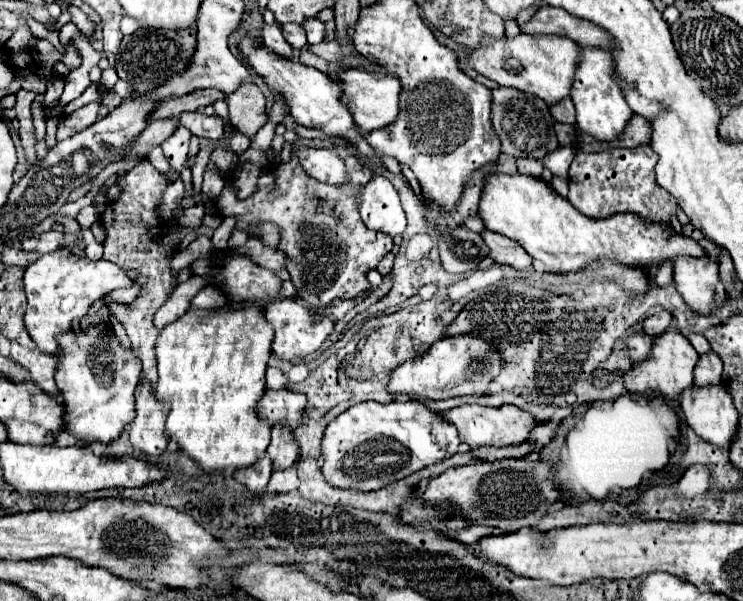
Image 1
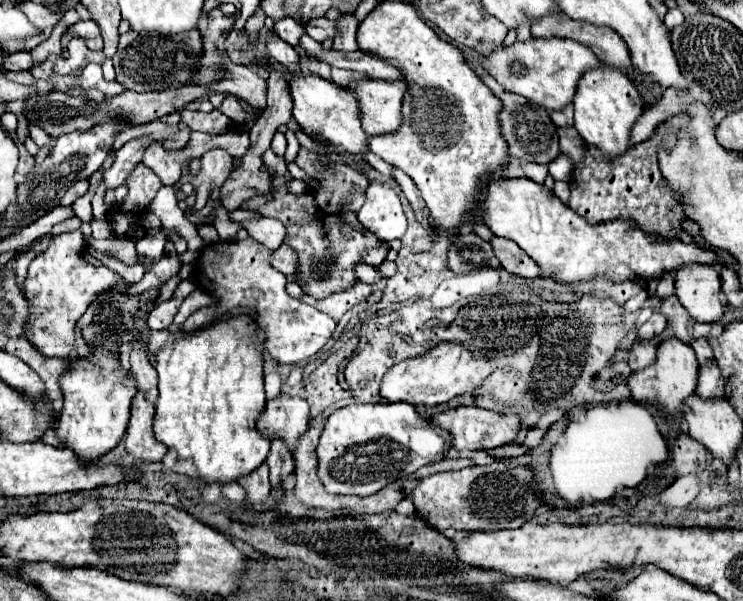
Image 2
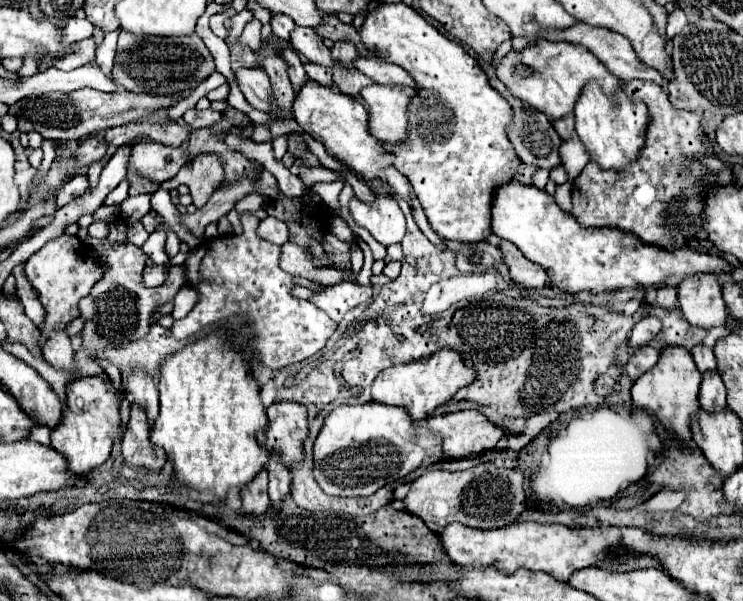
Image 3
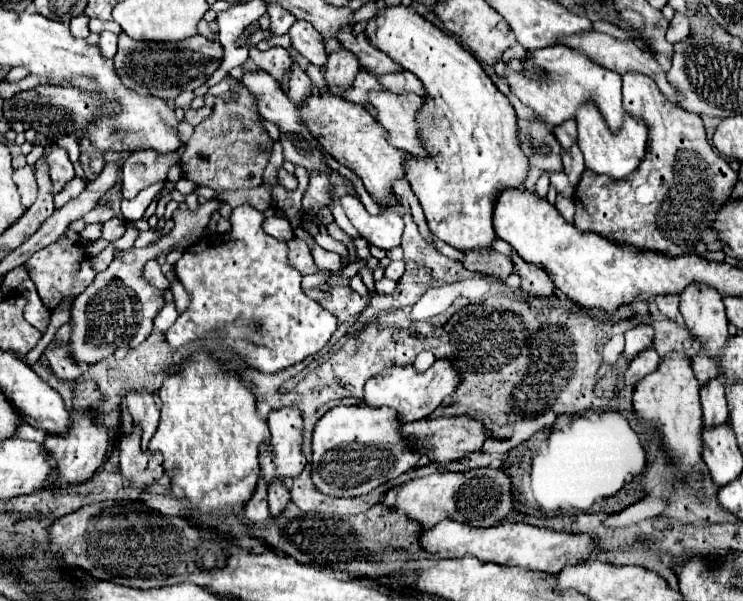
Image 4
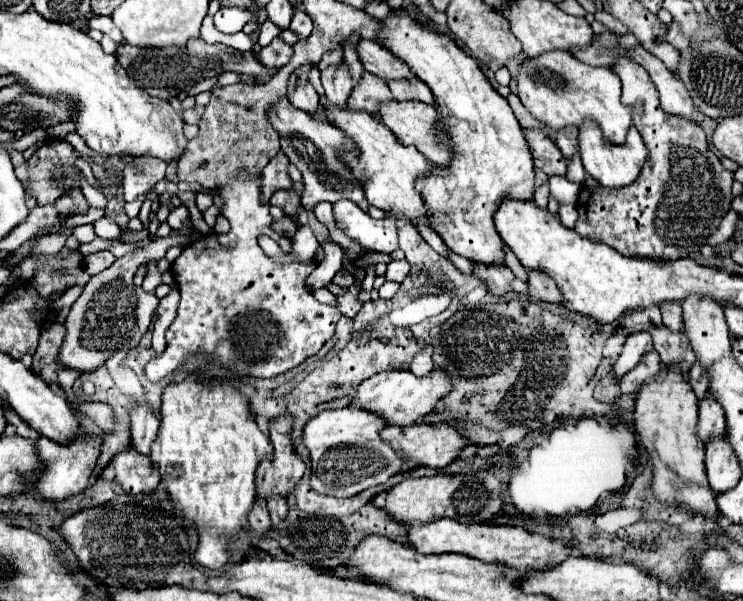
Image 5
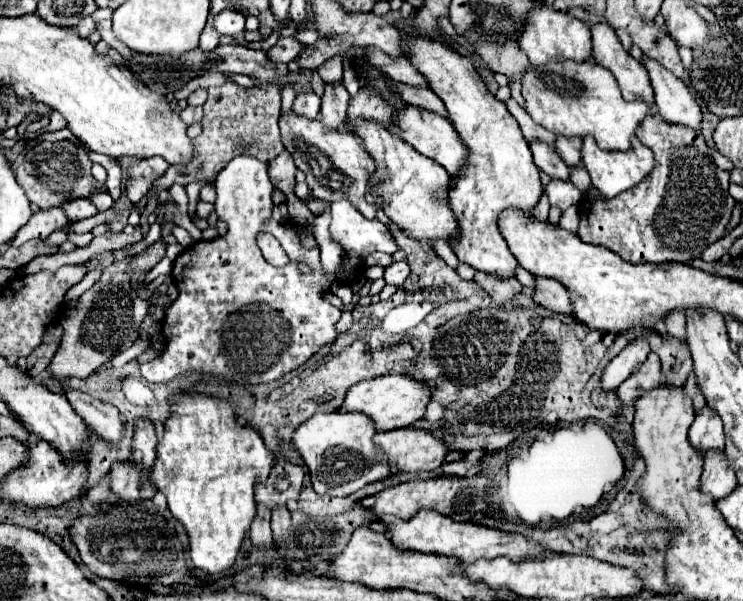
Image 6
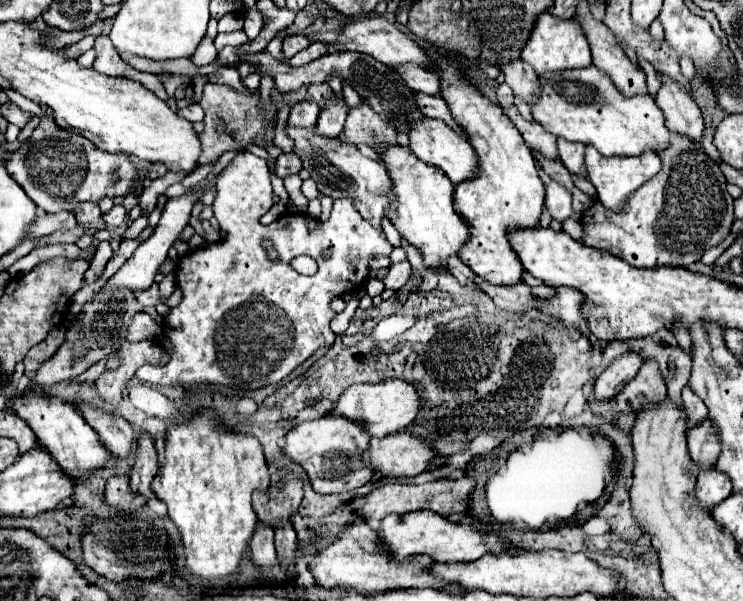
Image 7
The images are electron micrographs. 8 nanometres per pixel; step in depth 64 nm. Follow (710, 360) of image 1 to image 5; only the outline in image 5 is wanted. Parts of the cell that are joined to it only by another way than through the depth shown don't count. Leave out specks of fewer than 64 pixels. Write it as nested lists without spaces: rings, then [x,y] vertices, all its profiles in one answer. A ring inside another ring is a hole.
[[[704,394],[704,400],[700,400],[700,422],[698,422],[698,436],[702,442],[708,442],[714,436],[724,436],[726,424],[724,424],[724,410],[712,396]]]

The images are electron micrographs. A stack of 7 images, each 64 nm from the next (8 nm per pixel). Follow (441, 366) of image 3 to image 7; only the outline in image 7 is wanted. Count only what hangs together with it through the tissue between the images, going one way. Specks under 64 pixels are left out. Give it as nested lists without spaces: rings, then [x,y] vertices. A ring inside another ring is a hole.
[[[388,380],[380,384],[354,384],[340,396],[336,408],[332,410],[332,414],[362,422],[364,428],[376,438],[402,432],[416,420],[418,412],[420,412],[420,396],[416,396],[416,390],[404,380]]]

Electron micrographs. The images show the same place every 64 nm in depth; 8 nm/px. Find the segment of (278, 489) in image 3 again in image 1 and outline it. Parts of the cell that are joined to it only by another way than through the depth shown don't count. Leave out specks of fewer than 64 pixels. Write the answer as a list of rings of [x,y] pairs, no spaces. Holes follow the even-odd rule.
[[[272,428],[272,440],[266,452],[274,464],[274,470],[290,468],[298,456],[294,432],[288,432],[288,428]]]

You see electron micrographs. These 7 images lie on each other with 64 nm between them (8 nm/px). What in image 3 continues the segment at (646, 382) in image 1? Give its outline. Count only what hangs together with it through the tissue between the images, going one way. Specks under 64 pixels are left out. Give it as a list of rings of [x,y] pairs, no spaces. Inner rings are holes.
[[[664,348],[660,352],[660,360],[656,362],[656,368],[650,368],[640,380],[634,380],[632,384],[632,402],[634,406],[654,414],[664,426],[668,426],[682,442],[692,442],[690,432],[690,420],[698,414],[700,402],[698,402],[698,390],[700,390],[700,372],[692,360],[692,354],[688,348]]]

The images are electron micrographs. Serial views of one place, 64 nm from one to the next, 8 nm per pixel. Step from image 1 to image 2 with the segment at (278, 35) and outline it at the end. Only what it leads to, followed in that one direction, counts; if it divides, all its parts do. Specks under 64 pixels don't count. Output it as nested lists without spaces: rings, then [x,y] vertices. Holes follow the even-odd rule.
[[[270,32],[268,40],[266,40],[266,48],[268,48],[268,56],[276,62],[280,62],[286,70],[290,72],[300,72],[300,62],[298,62],[298,52],[284,42],[282,38],[276,36],[276,32]]]

